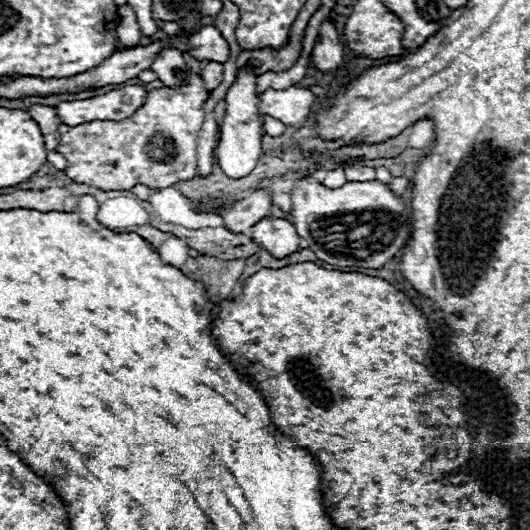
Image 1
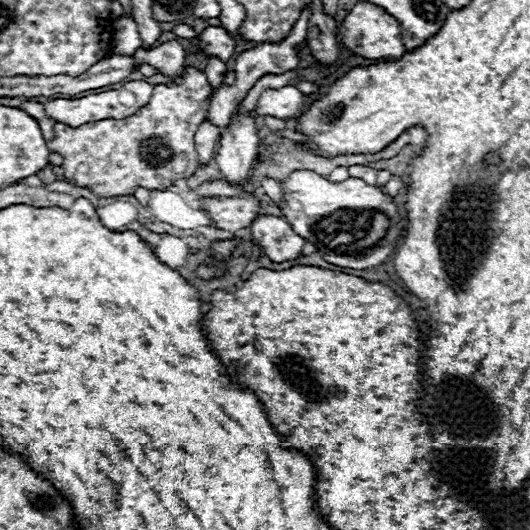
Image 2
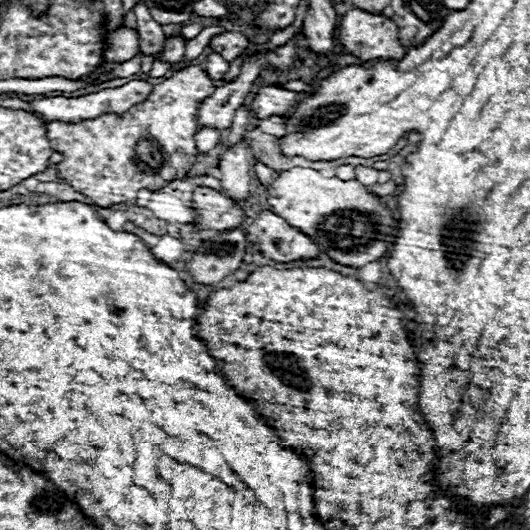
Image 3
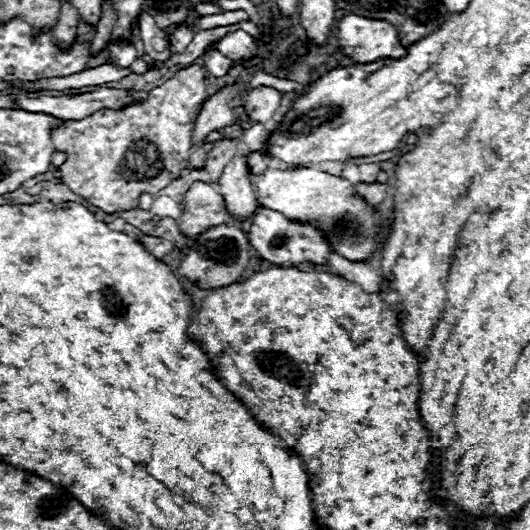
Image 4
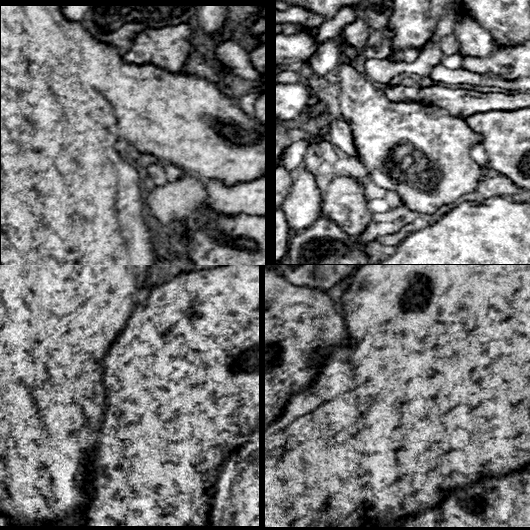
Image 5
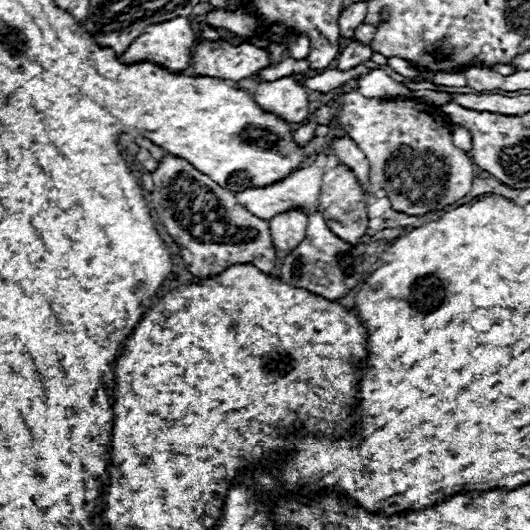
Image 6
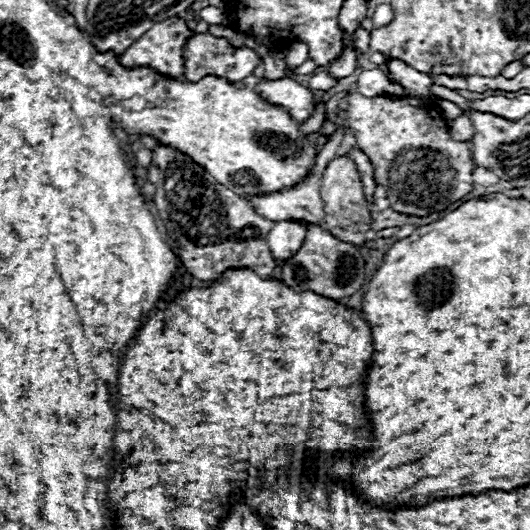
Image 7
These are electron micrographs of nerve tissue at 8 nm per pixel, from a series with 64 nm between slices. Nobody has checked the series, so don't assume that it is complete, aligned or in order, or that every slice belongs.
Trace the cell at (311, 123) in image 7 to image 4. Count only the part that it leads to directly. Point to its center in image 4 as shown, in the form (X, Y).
(255, 162)

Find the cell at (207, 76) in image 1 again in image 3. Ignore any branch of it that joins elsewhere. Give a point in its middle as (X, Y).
(215, 67)

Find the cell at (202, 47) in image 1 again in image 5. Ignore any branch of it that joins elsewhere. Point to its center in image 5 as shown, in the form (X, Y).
(284, 49)

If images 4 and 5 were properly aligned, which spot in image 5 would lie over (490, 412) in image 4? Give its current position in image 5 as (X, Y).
(33, 408)

